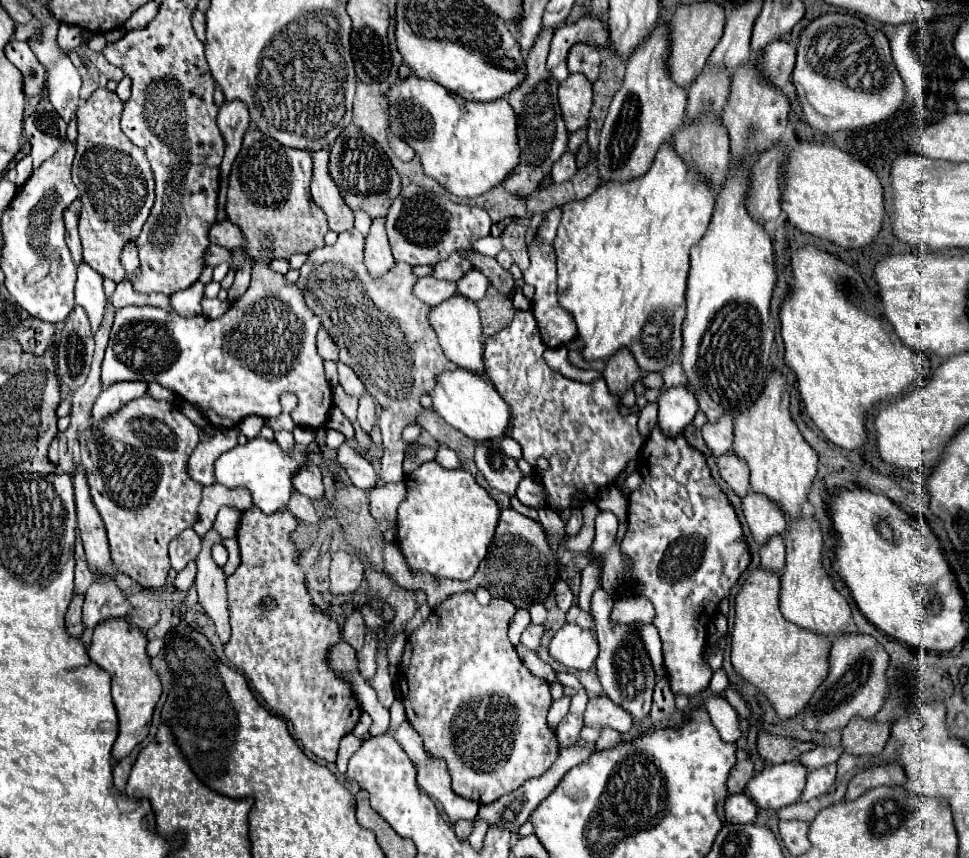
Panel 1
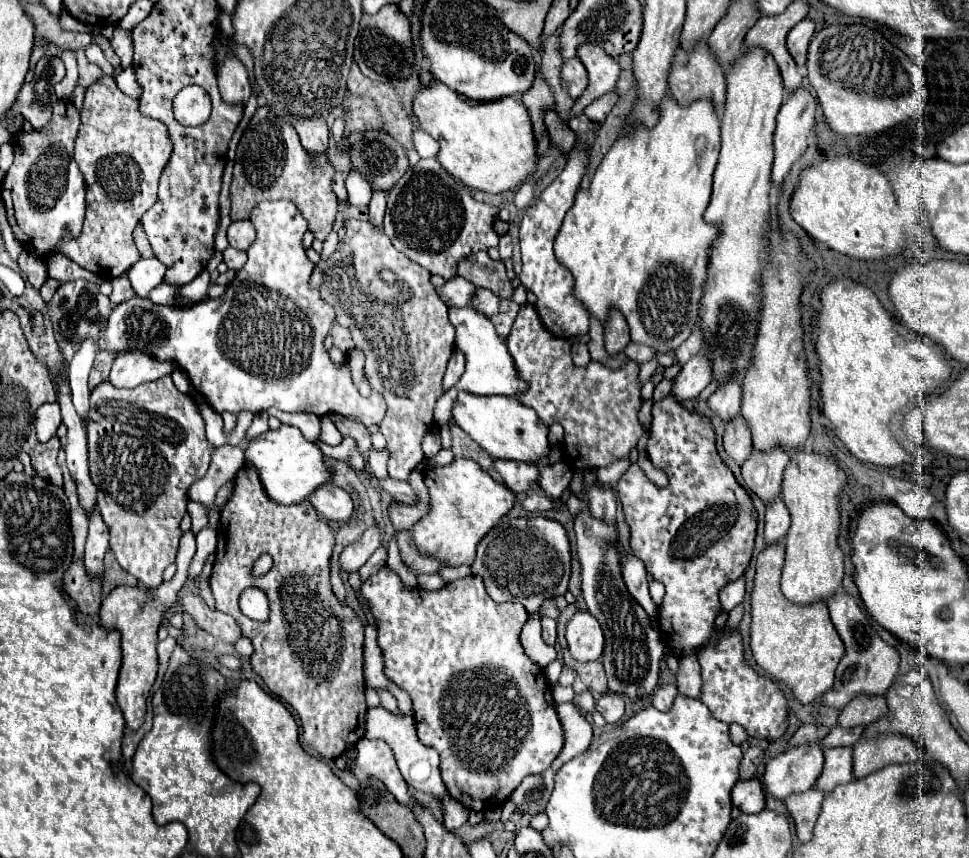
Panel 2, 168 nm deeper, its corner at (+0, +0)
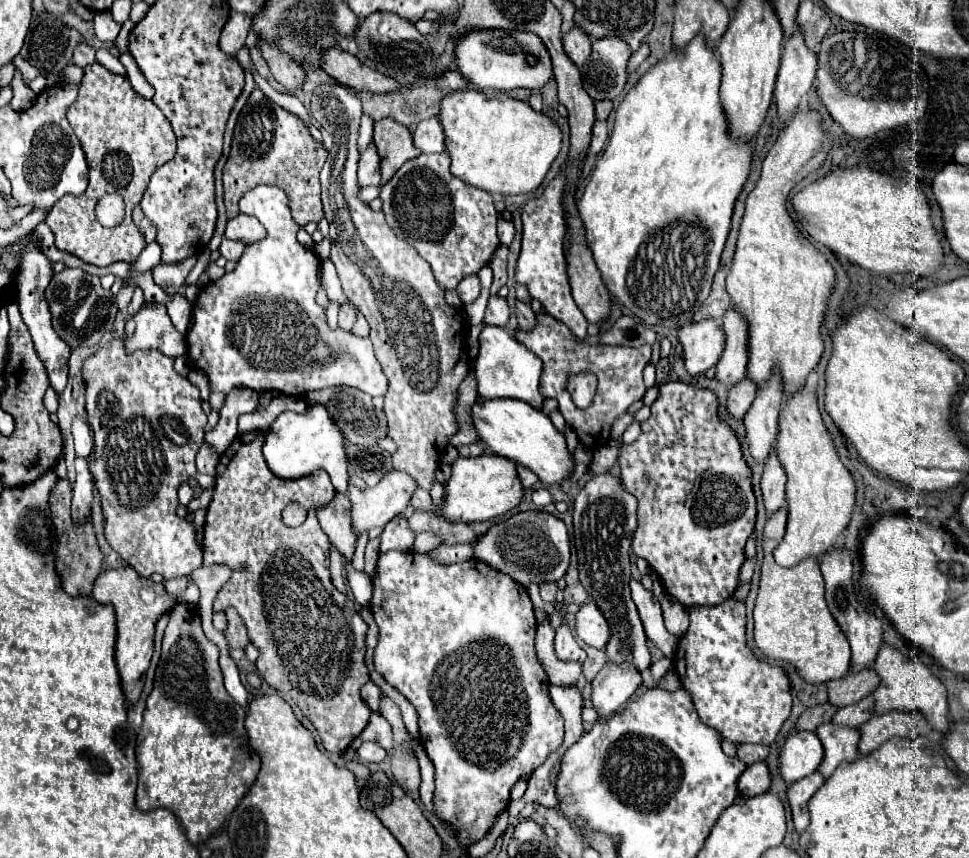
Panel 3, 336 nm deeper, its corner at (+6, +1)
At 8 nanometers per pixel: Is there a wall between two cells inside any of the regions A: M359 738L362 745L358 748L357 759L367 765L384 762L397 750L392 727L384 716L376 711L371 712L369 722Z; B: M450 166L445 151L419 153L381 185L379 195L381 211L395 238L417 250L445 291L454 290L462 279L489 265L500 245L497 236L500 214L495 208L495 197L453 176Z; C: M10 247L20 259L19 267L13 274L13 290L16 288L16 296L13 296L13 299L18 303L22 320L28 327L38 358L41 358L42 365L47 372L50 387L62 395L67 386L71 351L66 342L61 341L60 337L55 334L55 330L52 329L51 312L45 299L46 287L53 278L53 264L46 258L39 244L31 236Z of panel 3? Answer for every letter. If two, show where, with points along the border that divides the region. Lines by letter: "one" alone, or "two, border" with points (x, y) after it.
A: two, border (362, 743), (373, 740), (389, 754)
B: one
C: one

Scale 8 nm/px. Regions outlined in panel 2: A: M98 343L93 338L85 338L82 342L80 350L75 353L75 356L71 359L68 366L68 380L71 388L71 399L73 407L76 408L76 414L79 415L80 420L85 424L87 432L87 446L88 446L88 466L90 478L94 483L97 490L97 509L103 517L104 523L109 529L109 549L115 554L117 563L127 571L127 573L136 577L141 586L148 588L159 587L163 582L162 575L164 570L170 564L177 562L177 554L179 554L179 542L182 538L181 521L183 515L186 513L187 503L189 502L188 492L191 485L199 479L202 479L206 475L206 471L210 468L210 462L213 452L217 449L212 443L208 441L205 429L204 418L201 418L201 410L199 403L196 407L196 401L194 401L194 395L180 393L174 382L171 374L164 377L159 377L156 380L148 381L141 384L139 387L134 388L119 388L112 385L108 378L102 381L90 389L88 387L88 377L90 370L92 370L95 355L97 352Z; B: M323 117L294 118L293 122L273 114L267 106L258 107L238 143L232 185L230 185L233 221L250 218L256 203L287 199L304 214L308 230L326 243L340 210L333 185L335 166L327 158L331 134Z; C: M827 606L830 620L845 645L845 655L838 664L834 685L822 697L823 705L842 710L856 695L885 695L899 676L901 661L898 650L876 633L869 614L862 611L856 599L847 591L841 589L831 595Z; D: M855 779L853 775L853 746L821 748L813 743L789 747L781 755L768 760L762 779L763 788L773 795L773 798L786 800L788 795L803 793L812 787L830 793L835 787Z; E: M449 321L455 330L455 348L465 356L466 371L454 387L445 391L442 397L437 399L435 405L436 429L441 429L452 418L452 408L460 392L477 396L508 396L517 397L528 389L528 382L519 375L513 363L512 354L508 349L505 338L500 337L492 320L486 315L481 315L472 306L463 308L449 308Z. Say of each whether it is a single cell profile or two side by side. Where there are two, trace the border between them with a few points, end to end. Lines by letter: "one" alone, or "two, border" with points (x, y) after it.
A: two, border (91, 390), (89, 407), (86, 424)
B: two, border (291, 122), (300, 142), (309, 151), (312, 153), (324, 152), (326, 154)
C: one
D: two, border (824, 749), (822, 751), (824, 757), (822, 768), (815, 780), (815, 786)
E: one

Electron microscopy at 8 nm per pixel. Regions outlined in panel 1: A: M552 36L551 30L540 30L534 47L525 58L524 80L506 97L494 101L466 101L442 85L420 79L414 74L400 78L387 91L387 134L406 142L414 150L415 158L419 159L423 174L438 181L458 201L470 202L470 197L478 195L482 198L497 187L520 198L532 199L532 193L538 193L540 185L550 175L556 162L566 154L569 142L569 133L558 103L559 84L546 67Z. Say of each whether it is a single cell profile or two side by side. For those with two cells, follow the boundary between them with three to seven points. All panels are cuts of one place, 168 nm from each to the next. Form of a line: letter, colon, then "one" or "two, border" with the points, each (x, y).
A: two, border (506, 97), (514, 113), (519, 158), (499, 186)

